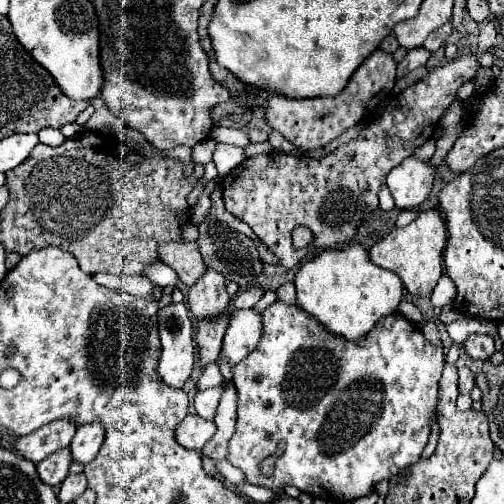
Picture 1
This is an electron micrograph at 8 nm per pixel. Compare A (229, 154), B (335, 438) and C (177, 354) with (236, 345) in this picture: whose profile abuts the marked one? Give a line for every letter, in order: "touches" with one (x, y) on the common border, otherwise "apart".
A: apart
B: touches (257, 341)
C: apart

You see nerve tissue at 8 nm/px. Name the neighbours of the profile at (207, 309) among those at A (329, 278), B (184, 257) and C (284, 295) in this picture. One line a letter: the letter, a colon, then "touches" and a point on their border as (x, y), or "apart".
A: apart
B: touches (198, 278)
C: apart

